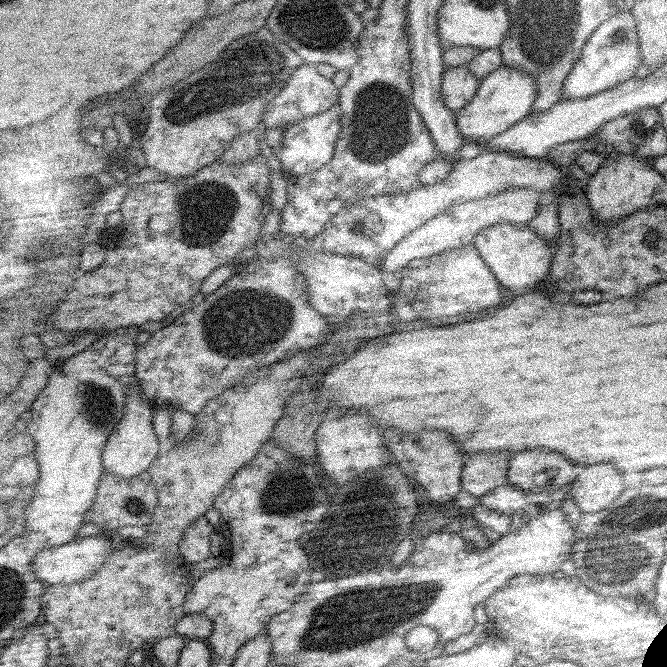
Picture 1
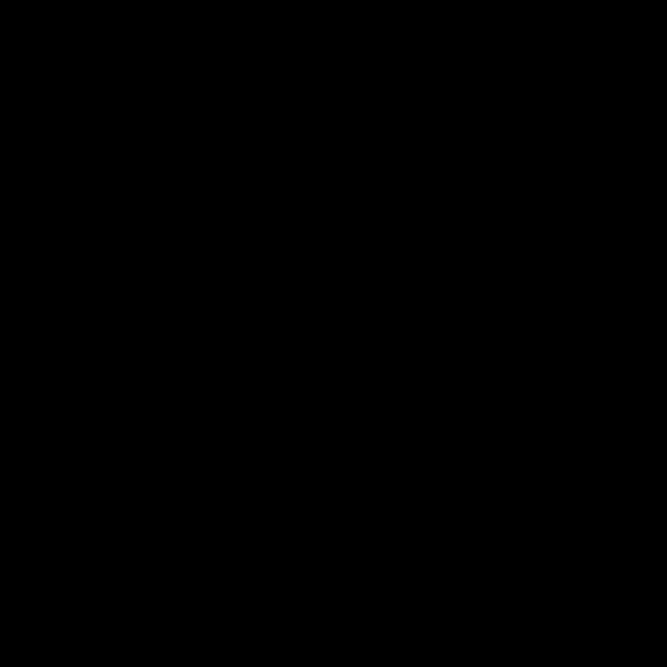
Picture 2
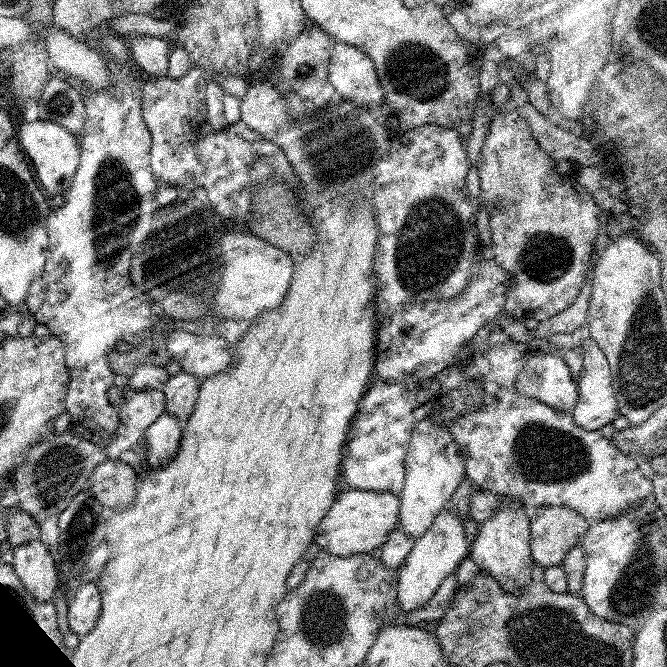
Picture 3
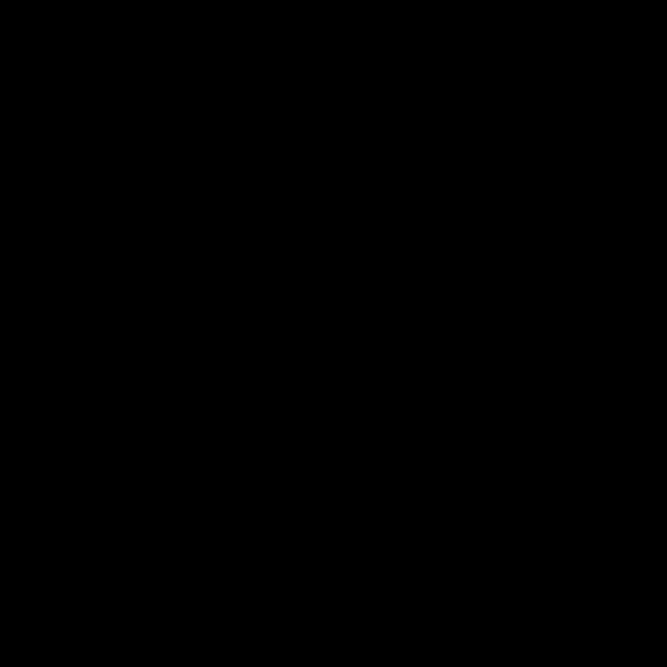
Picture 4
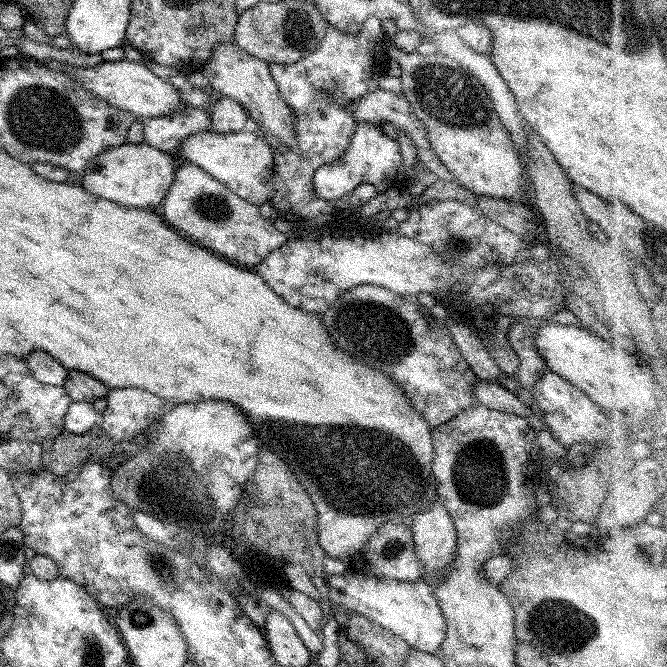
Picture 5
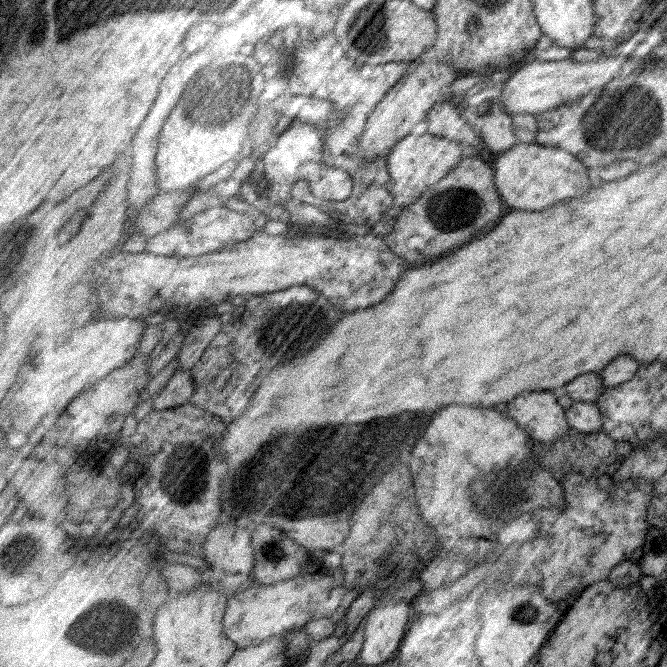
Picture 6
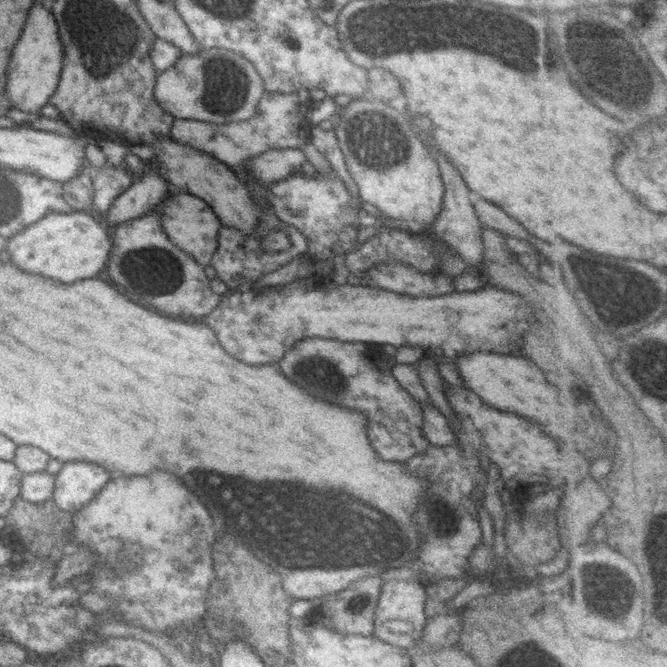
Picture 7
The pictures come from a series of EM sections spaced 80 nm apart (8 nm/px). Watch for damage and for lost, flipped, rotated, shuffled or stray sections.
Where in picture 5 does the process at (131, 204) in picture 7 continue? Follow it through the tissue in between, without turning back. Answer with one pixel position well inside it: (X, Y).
(228, 116)

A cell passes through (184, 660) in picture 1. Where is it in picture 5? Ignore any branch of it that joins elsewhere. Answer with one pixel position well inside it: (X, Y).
(286, 647)

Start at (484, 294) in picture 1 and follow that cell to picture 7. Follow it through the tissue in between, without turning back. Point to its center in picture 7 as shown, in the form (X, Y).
(144, 261)

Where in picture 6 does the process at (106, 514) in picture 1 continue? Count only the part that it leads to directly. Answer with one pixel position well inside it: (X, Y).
(276, 558)

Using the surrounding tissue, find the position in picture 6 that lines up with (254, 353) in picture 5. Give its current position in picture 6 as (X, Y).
(412, 353)

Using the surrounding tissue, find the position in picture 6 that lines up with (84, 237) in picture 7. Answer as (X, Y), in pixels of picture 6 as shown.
(519, 170)

